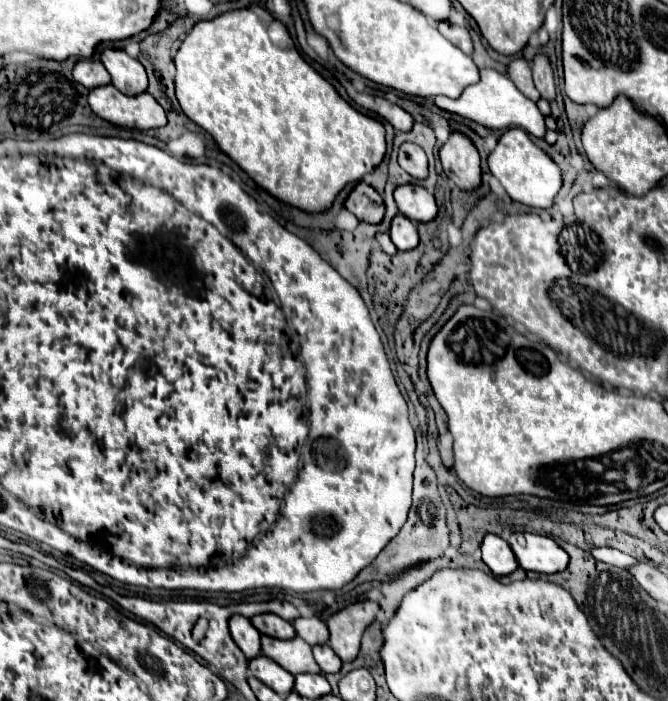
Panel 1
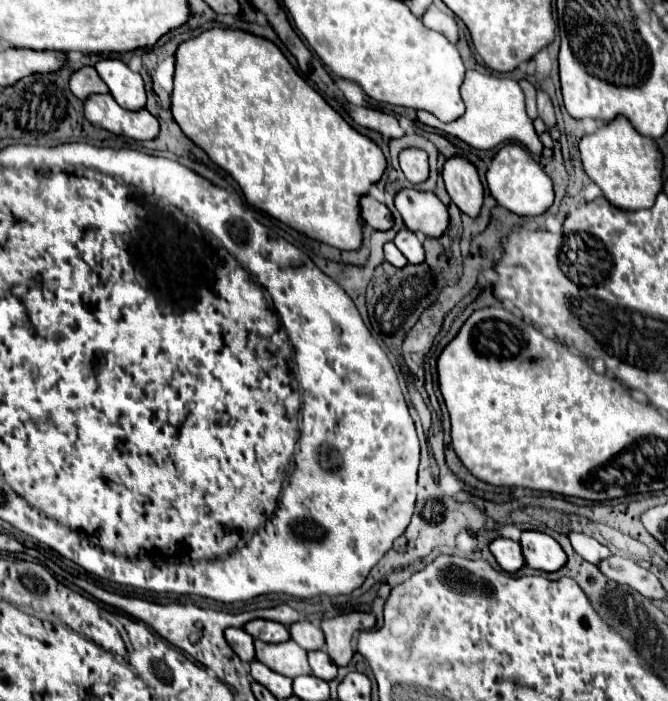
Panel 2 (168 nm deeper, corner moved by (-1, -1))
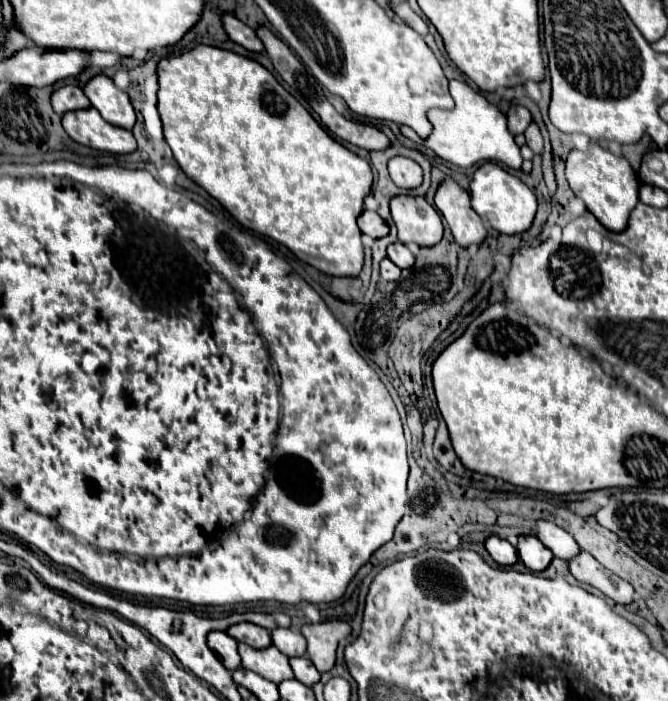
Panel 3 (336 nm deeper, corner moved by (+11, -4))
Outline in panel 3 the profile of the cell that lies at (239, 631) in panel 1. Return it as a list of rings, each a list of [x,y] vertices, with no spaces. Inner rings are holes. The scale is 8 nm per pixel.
[[[210,632],[208,634],[208,646],[220,656],[222,664],[228,670],[240,668],[240,654],[238,654],[238,642],[230,638],[226,632]]]

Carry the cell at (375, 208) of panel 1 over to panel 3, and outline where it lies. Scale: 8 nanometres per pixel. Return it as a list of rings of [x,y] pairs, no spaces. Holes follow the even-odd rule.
[[[364,210],[360,216],[358,216],[358,226],[360,230],[370,236],[370,238],[382,238],[388,234],[388,224],[380,218],[378,212],[370,212],[370,210]]]

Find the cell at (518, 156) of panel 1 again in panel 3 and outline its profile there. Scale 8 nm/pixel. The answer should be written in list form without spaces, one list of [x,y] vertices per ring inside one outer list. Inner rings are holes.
[[[484,162],[472,176],[470,184],[470,194],[472,194],[472,208],[480,216],[490,214],[490,224],[498,232],[504,234],[516,234],[524,232],[530,228],[534,214],[536,214],[536,196],[534,192],[516,176],[508,174],[500,164],[496,162]]]

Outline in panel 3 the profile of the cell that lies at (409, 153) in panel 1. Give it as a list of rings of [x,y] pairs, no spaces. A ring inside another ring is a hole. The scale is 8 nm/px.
[[[396,156],[388,162],[390,178],[400,188],[418,188],[422,184],[422,168],[406,156]]]

